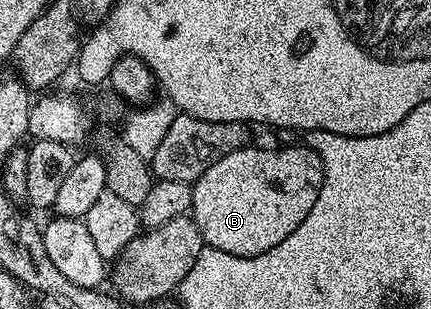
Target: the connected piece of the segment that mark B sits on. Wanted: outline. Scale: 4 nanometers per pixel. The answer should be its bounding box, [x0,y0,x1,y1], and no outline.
[189,144,323,257]

